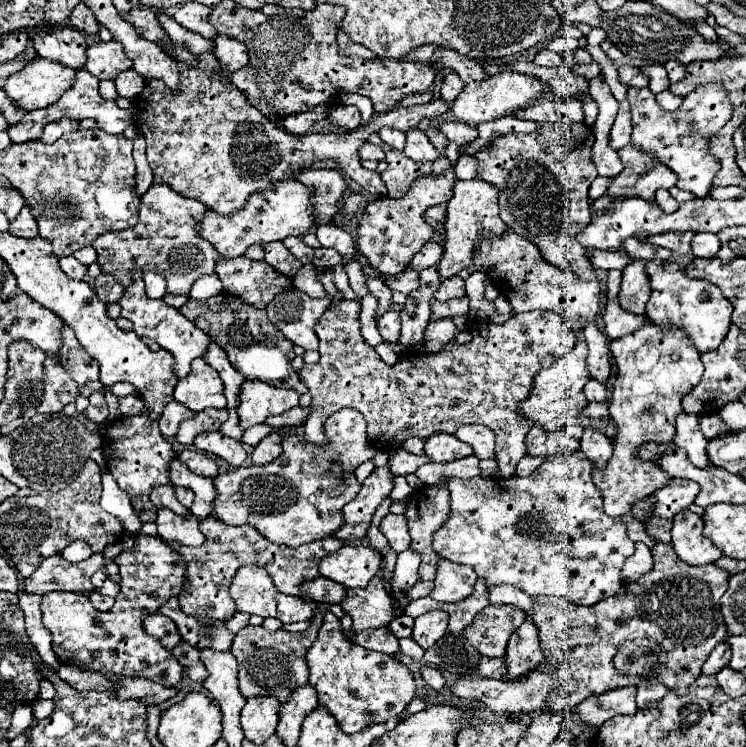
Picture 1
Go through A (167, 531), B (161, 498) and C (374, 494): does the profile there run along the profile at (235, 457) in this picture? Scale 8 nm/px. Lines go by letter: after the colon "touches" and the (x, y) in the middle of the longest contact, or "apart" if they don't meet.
A: apart
B: apart
C: apart

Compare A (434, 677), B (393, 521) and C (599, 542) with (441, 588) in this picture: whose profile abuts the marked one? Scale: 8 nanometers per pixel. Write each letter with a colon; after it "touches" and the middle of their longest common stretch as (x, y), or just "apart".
A: apart
B: apart
C: touches (461, 564)

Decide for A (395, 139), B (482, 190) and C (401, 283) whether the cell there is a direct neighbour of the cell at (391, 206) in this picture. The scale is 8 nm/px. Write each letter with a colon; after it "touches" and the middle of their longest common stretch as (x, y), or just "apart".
A: apart
B: touches (452, 191)
C: touches (394, 274)

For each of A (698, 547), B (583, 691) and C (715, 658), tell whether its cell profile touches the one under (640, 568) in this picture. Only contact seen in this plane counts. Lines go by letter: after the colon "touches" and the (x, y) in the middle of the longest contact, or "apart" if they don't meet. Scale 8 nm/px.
A: apart
B: touches (646, 572)
C: apart

